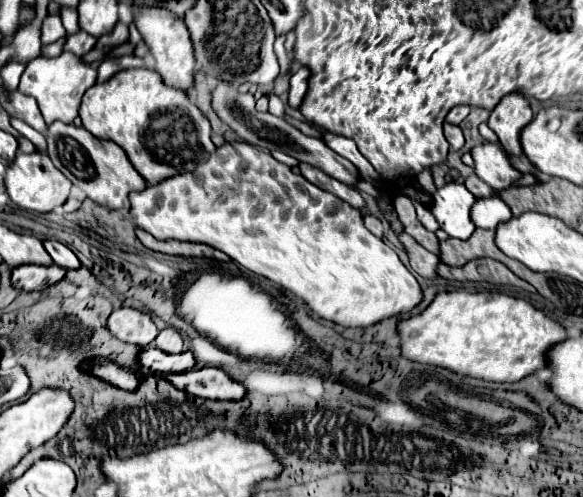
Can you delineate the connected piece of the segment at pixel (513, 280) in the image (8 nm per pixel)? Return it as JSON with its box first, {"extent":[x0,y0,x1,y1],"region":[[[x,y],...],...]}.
{"extent":[438,259,534,291],"region":[[[474,259],[464,267],[448,267],[440,263],[438,273],[454,281],[488,281],[494,285],[514,285],[524,291],[534,291],[530,283],[516,277],[504,263],[498,263],[496,259]]]}

